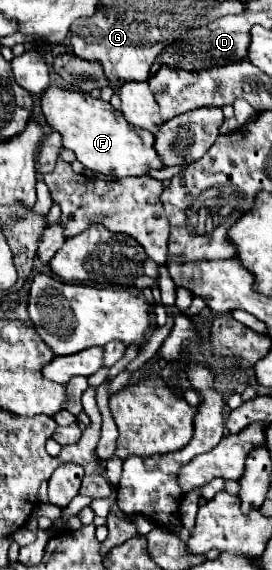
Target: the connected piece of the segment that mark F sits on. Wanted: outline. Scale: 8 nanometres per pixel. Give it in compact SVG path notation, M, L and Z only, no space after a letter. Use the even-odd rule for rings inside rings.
M48 87L42 93L42 113L46 123L62 135L62 147L70 149L86 169L122 179L130 175L146 175L150 169L162 167L160 157L154 151L154 135L126 123L120 111L98 97Z

